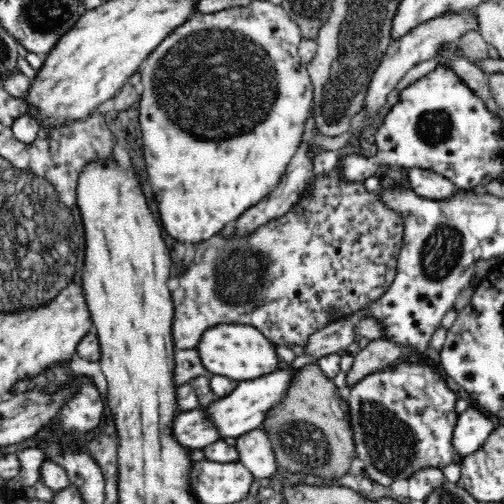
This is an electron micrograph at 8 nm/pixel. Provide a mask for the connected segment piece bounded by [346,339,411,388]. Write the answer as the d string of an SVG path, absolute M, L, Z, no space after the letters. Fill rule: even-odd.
M386 339L370 341L363 350L353 349L354 362L347 372L346 386L351 387L368 374L390 369L400 356L408 356L410 352L408 348Z

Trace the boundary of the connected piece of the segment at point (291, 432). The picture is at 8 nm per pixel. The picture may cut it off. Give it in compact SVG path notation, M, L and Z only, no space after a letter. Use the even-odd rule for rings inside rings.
M317 363L296 369L286 396L266 412L262 428L270 439L278 467L294 474L304 472L329 480L340 478L348 474L357 456L345 395Z

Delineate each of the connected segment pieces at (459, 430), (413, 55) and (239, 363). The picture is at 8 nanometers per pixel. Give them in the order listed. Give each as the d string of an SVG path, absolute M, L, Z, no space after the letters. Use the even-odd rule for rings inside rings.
M469 406L459 414L454 427L452 434L454 451L458 451L458 455L462 459L475 453L492 434L497 424L497 420L478 406Z
M468 9L461 13L446 13L432 20L427 20L418 26L409 30L403 37L397 38L395 41L391 41L391 45L387 48L382 62L378 65L378 68L372 75L370 84L368 86L365 107L363 107L368 114L369 121L367 126L373 126L374 117L382 110L384 104L386 104L386 98L388 94L394 90L394 86L398 84L399 80L410 68L418 66L420 62L426 62L430 58L434 58L438 54L438 50L442 48L442 44L448 44L448 42L456 42L460 40L470 30L479 31L478 19L476 19L476 10Z
M220 324L210 326L197 345L202 365L213 375L232 380L247 381L270 374L278 369L279 356L275 346L256 327L246 324Z

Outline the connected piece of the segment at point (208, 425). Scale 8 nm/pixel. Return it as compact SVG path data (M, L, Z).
M202 406L176 414L172 422L172 433L178 439L178 443L182 443L182 447L186 446L191 450L203 450L220 439L218 429L214 427L212 419L206 415Z

